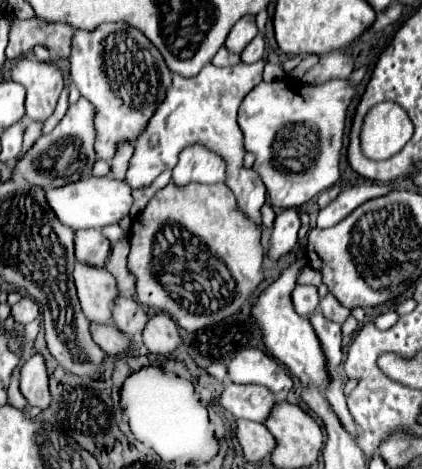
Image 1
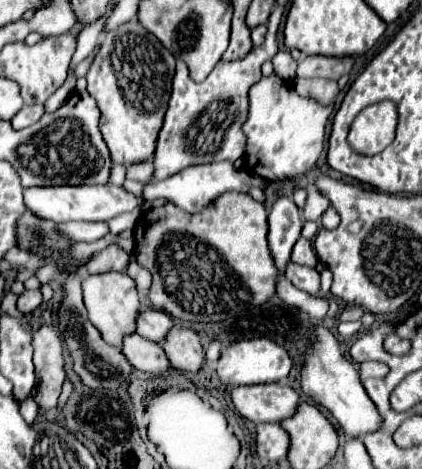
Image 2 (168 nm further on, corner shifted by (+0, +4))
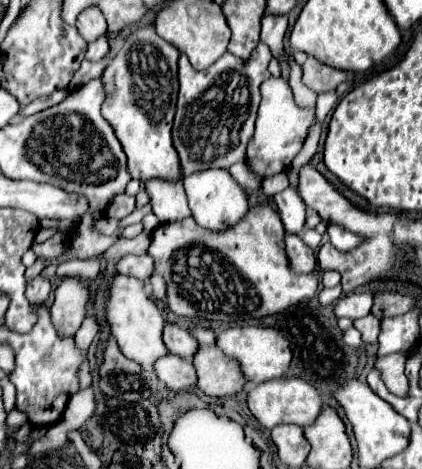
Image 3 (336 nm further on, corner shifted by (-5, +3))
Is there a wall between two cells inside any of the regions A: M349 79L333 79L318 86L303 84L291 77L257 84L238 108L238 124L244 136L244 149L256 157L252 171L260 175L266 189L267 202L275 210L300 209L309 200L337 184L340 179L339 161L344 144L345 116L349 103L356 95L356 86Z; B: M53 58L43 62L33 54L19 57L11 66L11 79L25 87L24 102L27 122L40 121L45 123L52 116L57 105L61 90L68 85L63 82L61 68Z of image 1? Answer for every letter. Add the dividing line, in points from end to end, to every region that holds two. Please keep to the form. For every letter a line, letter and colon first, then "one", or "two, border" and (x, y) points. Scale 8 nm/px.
A: one
B: one

